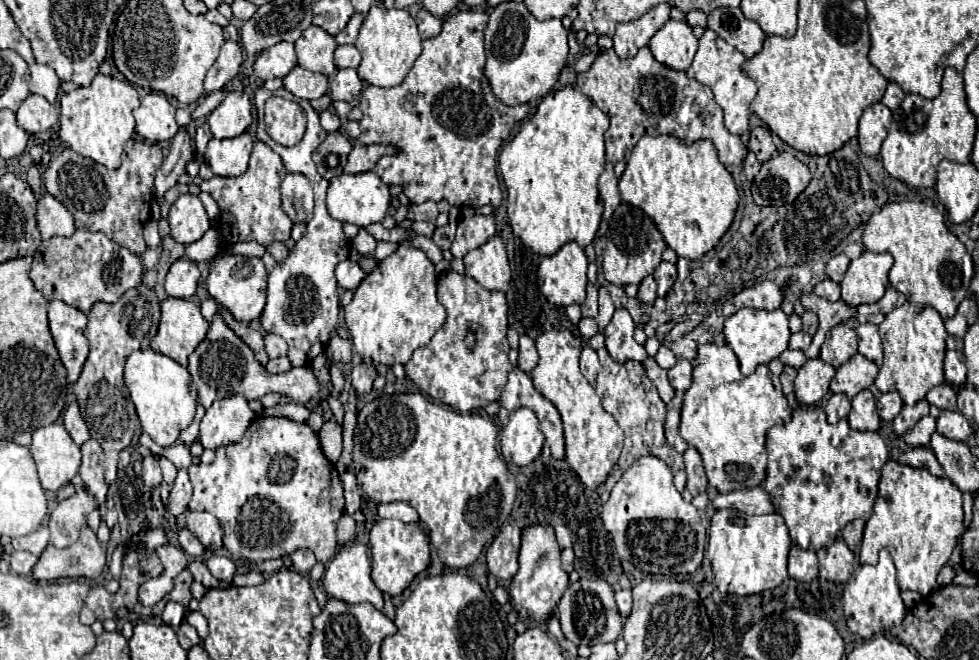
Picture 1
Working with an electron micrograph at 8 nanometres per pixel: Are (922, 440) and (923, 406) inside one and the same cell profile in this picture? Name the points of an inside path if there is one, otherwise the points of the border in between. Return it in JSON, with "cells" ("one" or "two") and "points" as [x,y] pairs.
{"cells":"two","points":[[901,437],[910,428],[913,428],[920,418],[932,413]]}

